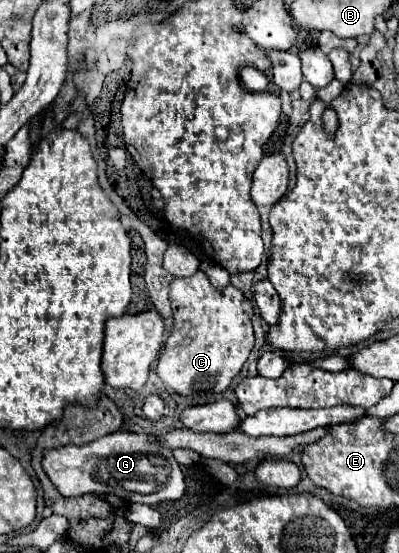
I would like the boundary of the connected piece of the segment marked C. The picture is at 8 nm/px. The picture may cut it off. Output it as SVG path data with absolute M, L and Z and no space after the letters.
M201 269L189 279L173 279L169 283L169 301L173 329L159 359L157 375L169 389L185 397L223 393L239 375L255 343L251 301L231 283L225 289L215 289Z

